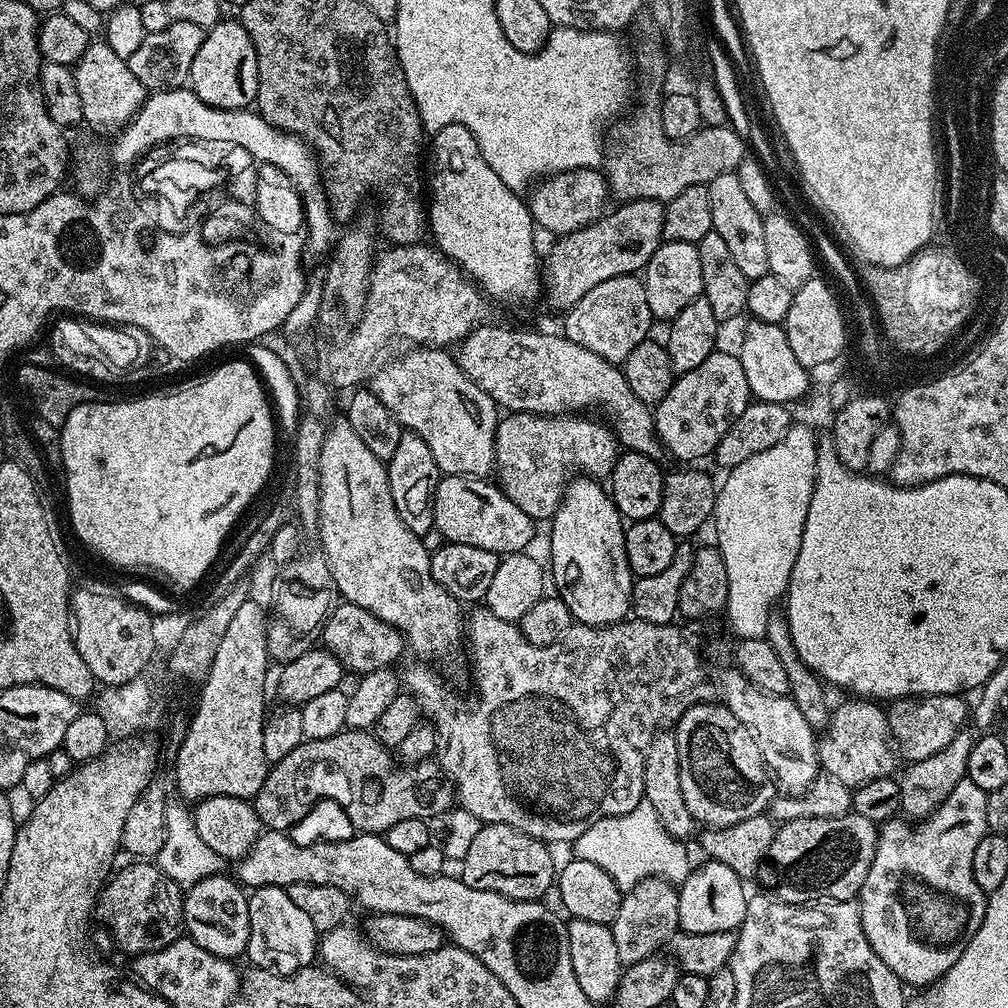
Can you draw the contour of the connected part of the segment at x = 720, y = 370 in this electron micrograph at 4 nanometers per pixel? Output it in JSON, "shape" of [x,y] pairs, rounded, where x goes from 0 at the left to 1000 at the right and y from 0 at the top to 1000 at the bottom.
{"shape":[[[711,347],[688,367],[674,370],[665,383],[665,391],[650,402],[651,430],[658,447],[663,448],[671,458],[694,458],[697,452],[705,453],[710,447],[716,431],[740,407],[744,390],[740,379],[740,367],[736,367],[733,352]]]}

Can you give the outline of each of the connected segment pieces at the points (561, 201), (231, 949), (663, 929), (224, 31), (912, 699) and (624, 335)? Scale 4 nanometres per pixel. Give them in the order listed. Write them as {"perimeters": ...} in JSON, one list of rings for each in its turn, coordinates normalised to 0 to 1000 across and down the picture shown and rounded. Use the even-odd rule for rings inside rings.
{"perimeters":[[[[567,167],[564,171],[553,171],[537,178],[527,190],[528,195],[523,195],[522,201],[531,225],[549,230],[552,236],[577,228],[594,218],[601,210],[599,201],[605,198],[600,172],[590,167]]],[[[229,868],[205,869],[183,885],[183,911],[186,928],[200,942],[208,942],[221,952],[241,949],[248,935],[247,886]]],[[[653,869],[638,873],[633,879],[618,886],[613,899],[613,911],[605,918],[609,927],[609,935],[613,938],[613,950],[616,957],[632,956],[641,950],[652,947],[655,940],[667,928],[672,928],[675,921],[673,911],[672,878],[663,876]]],[[[219,19],[218,23],[203,31],[200,47],[192,58],[192,65],[188,65],[187,83],[189,91],[200,97],[204,105],[236,109],[253,104],[256,93],[256,58],[252,54],[252,42],[248,42],[248,34],[244,34],[237,19]]],[[[955,689],[947,690],[898,690],[880,699],[881,719],[885,721],[885,737],[898,755],[923,752],[957,725],[962,714],[962,698]]],[[[634,273],[610,274],[593,280],[589,288],[577,292],[570,304],[559,311],[558,317],[558,331],[563,337],[581,343],[581,347],[593,351],[593,355],[601,355],[601,359],[612,363],[618,362],[629,343],[644,336],[646,329],[643,328],[649,322],[645,300],[641,300],[639,279]]]]}

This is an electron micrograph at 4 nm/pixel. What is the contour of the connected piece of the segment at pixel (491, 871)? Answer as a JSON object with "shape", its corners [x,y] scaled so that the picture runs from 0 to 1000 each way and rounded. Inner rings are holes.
{"shape":[[[480,817],[474,823],[470,835],[464,837],[462,851],[455,858],[455,872],[462,875],[470,883],[482,883],[495,889],[501,889],[507,893],[531,893],[540,891],[543,885],[547,886],[550,874],[554,868],[554,857],[548,854],[549,842],[534,831],[526,831],[514,823],[510,823],[501,817]]]}

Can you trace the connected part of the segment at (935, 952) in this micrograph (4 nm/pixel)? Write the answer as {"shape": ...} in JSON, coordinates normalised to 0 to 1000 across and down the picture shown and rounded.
{"shape":[[[957,772],[942,784],[931,802],[912,815],[886,812],[872,822],[867,855],[863,855],[859,875],[855,875],[851,890],[855,923],[863,938],[867,938],[867,946],[871,946],[898,977],[928,977],[940,965],[942,958],[954,950],[954,942],[958,942],[962,931],[966,931],[970,919],[974,919],[978,887],[970,875],[966,875],[966,843],[970,835],[981,828],[979,791],[979,786]]]}

